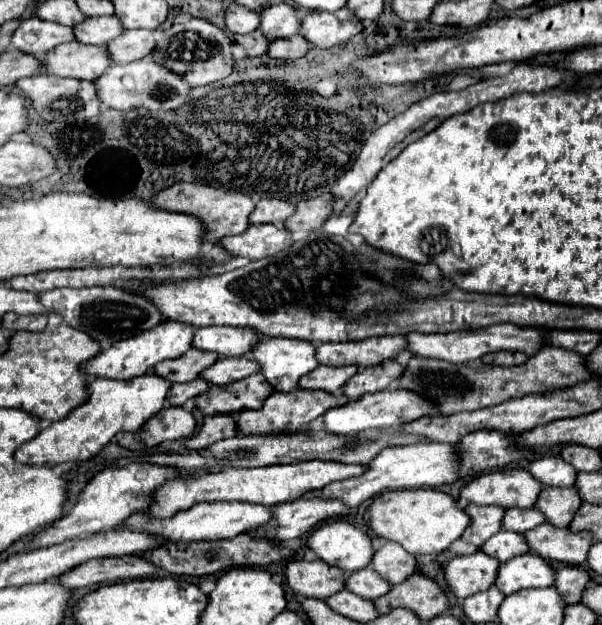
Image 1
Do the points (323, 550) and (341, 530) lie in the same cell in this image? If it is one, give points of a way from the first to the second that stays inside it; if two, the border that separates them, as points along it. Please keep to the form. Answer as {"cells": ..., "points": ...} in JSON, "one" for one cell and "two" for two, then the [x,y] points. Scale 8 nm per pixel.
{"cells":"one","points":[[325,552]]}

